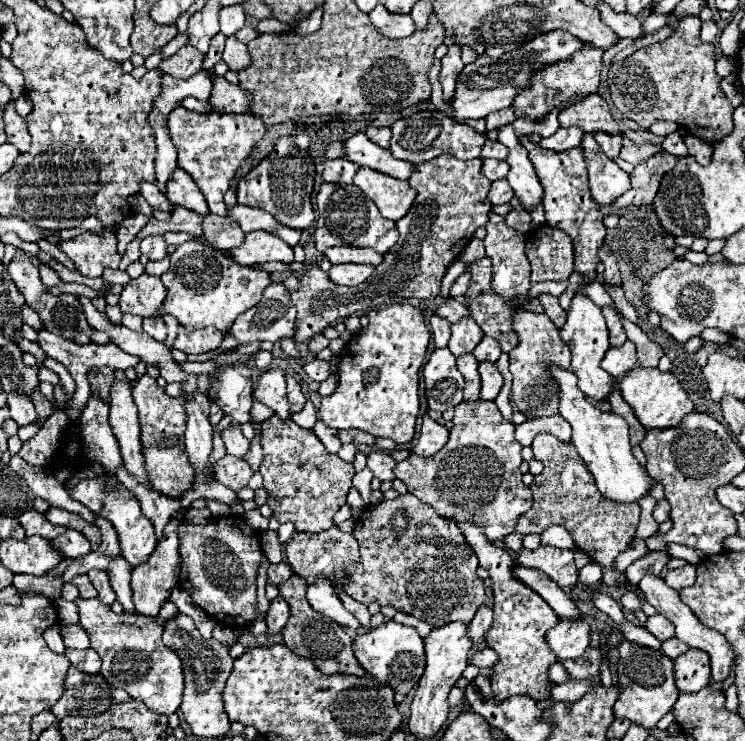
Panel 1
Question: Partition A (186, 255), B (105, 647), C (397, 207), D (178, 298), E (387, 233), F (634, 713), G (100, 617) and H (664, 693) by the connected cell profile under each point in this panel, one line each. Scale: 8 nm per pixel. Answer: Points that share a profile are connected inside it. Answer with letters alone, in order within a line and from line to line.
A D
B G
C
E
F H

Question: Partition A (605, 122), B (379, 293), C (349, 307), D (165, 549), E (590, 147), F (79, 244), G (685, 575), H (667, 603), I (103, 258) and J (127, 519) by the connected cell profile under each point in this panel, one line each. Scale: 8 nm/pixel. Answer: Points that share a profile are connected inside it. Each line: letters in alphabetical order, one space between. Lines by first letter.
A
B C
D
E
F I
G
H
J

